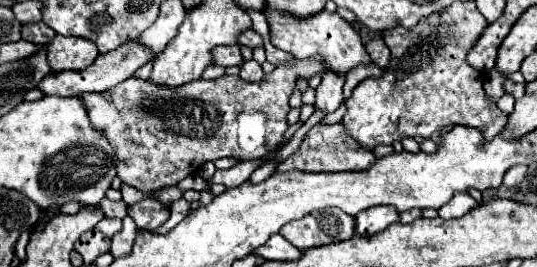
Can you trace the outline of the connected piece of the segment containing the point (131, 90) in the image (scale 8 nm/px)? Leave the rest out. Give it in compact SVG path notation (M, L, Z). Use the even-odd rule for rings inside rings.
M311 56L307 60L293 58L291 62L275 66L275 70L271 74L265 74L261 82L245 82L239 76L223 76L219 80L197 80L183 88L163 88L147 80L127 78L125 82L117 84L107 92L83 94L81 100L89 110L91 124L95 128L103 128L111 146L115 148L117 152L115 168L123 184L129 184L145 194L153 194L167 186L177 186L183 178L199 172L205 162L215 162L217 158L225 156L233 156L239 160L257 160L263 158L263 154L275 150L285 130L289 128L287 102L291 92L295 90L295 80L297 78L309 80L315 74L323 74L325 72L323 68L325 66L319 56Z

